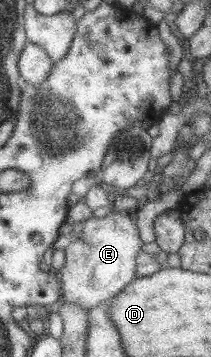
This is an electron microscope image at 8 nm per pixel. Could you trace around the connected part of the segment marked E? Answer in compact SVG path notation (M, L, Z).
M113 211L102 218L92 216L82 222L83 231L65 249L66 261L57 271L62 298L60 303L76 304L91 310L112 301L129 283L136 279L137 257L142 251L134 212Z

